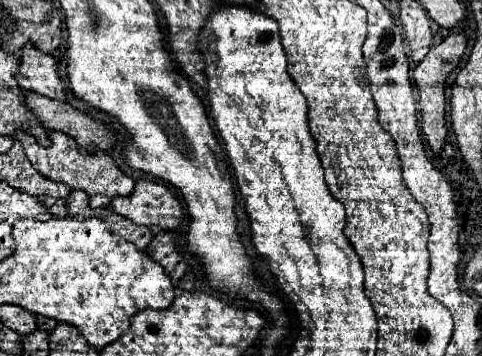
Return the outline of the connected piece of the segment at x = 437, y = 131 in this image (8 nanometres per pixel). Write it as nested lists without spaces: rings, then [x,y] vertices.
[[[456,33],[456,35],[448,35],[442,43],[430,47],[428,55],[418,63],[418,67],[414,69],[414,83],[418,87],[418,95],[420,95],[420,115],[422,115],[422,131],[424,131],[424,137],[430,145],[430,149],[434,153],[438,153],[446,141],[446,125],[444,125],[444,85],[446,85],[446,79],[448,75],[458,67],[462,55],[464,55],[464,49],[466,49],[466,37],[462,33]]]

